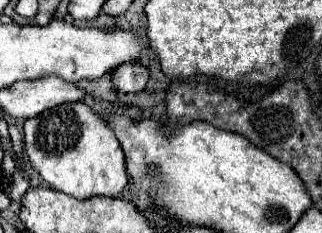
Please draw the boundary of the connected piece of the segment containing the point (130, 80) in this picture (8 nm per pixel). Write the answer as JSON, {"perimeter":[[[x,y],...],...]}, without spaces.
{"perimeter":[[[123,63],[113,71],[113,85],[125,93],[139,93],[149,81],[149,69],[141,63]]]}

